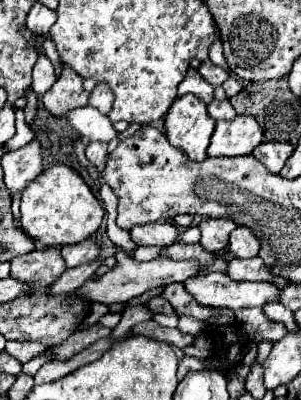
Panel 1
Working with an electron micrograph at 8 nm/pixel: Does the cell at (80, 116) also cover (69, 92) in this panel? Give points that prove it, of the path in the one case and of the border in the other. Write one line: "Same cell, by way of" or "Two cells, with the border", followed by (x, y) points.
Two cells, with the border (64, 116), (64, 114), (68, 113), (68, 110), (75, 109), (75, 107), (85, 106), (88, 104)

